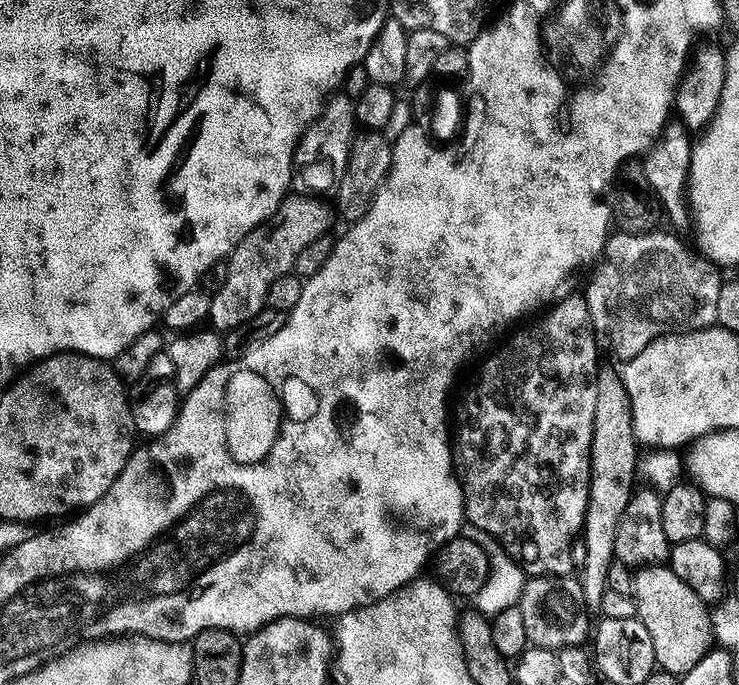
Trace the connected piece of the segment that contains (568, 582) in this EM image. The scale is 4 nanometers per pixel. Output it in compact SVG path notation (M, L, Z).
M533 576L528 578L519 601L526 638L533 648L559 650L575 644L583 645L590 636L590 615L579 579L567 576Z

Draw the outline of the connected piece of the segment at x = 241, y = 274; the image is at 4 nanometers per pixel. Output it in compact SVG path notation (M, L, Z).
M289 194L274 210L266 222L262 222L227 257L226 280L216 292L211 293L210 314L207 323L217 333L235 332L247 326L255 316L261 315L266 308L266 294L270 294L270 285L277 278L289 275L298 262L298 254L314 238L329 235L334 212L324 205L323 199L315 196L297 196Z

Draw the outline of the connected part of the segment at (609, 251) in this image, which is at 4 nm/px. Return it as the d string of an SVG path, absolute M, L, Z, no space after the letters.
M663 230L642 234L630 234L617 231L609 235L604 244L600 259L591 269L588 289L582 297L588 303L590 323L597 333L609 332L612 352L620 356L621 361L634 358L646 350L659 336L670 336L682 332L694 332L701 328L710 328L717 323L718 294L722 277L707 259L695 260L684 249L684 244L676 236Z

